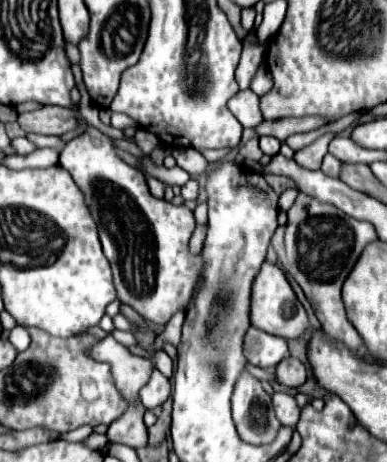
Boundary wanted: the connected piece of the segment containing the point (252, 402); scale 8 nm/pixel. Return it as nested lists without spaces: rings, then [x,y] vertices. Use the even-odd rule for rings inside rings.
[[[247,371],[241,373],[233,391],[233,421],[239,437],[253,445],[273,443],[281,429],[271,395],[267,395],[261,381]]]

